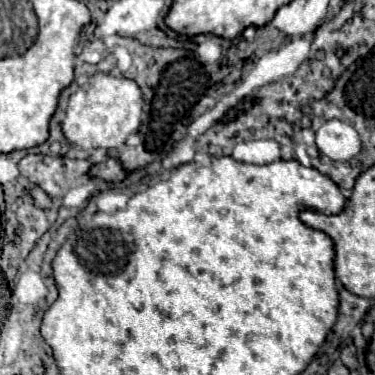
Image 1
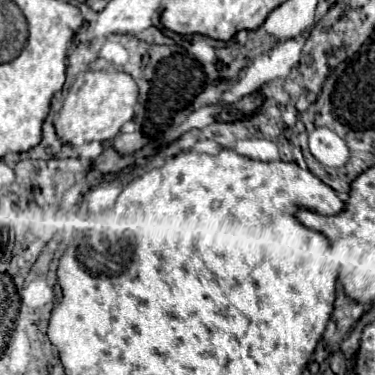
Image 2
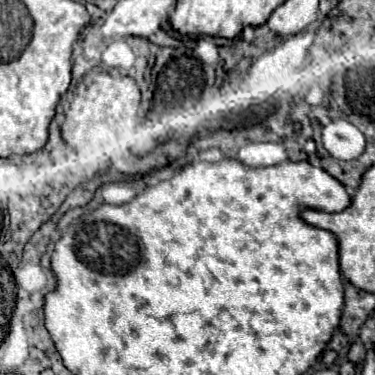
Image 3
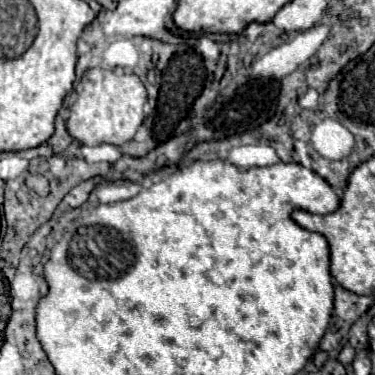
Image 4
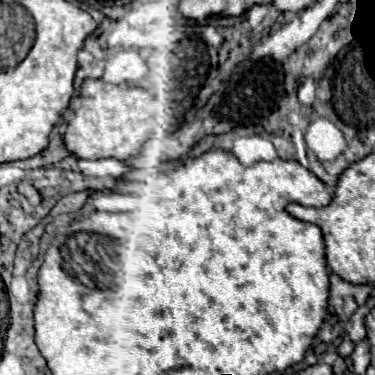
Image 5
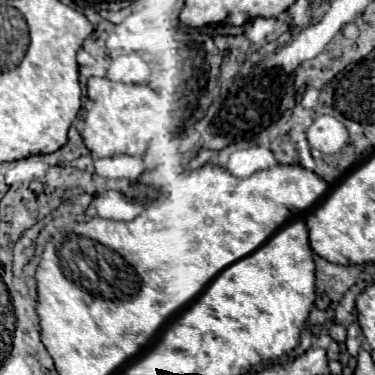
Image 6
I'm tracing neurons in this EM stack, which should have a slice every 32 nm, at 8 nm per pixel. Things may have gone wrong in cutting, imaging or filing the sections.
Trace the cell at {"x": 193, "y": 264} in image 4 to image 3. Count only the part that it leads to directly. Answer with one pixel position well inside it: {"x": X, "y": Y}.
{"x": 234, "y": 295}

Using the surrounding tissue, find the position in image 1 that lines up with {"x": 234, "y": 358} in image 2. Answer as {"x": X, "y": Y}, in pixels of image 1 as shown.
{"x": 228, "y": 350}

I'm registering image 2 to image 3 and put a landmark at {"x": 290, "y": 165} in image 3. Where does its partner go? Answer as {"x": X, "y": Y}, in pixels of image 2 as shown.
{"x": 281, "y": 164}

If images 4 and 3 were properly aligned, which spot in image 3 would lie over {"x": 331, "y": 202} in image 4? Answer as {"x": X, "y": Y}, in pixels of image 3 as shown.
{"x": 340, "y": 200}

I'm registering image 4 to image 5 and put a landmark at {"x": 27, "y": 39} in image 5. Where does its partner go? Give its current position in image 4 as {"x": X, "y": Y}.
{"x": 29, "y": 30}

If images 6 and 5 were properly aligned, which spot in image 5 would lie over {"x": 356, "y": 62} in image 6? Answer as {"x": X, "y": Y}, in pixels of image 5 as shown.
{"x": 350, "y": 44}

